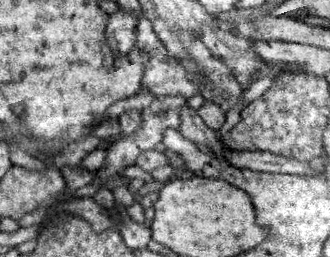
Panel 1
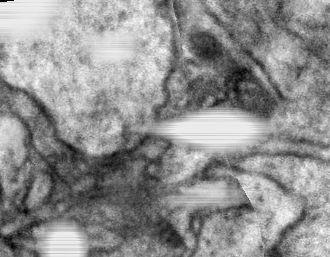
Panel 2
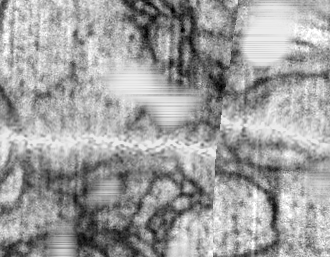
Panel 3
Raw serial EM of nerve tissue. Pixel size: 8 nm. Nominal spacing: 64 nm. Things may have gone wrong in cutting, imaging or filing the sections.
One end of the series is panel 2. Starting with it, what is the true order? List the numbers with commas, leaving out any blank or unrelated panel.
2, 1, 3

